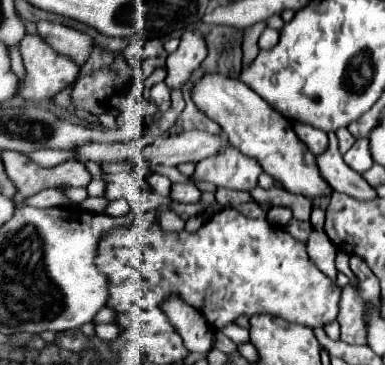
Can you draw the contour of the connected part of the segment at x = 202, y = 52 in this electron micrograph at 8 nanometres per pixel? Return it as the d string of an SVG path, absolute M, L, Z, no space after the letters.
M185 33L181 45L175 53L167 57L167 79L165 85L173 89L183 89L189 77L199 69L203 57L207 55L207 45L199 33Z

